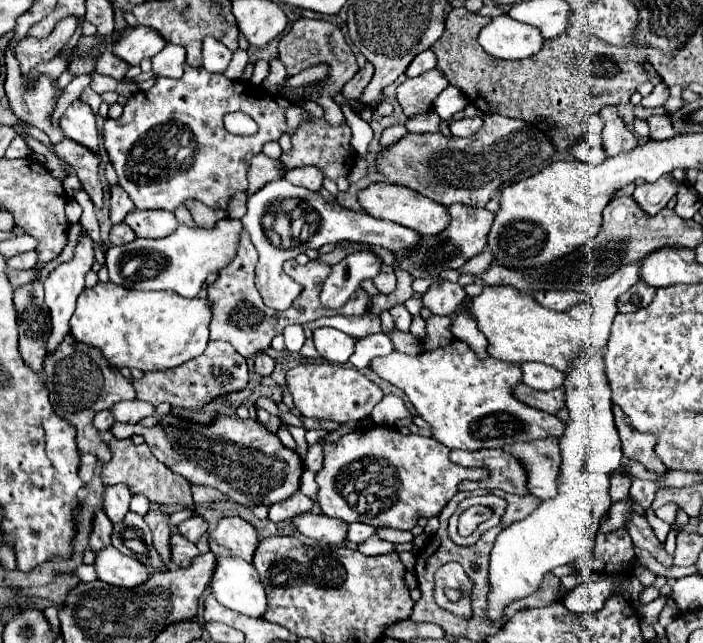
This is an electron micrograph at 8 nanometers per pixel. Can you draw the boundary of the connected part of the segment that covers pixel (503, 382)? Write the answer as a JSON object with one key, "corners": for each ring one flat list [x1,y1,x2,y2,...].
{"corners":[[454,340,446,348,438,348,432,352,418,354,418,356,392,352,388,356,374,358,370,362,370,368,378,376,388,380,390,384,404,390,404,394,410,398,416,412,428,422,428,426,432,430,432,438,438,440,440,444,448,446,450,450,458,448,458,450,466,450,466,452,476,452,476,450,484,450,484,448,502,448,512,442,526,442,526,440,536,440,542,436,562,436,564,428,566,428,566,424,558,416,536,410,536,408,528,408,526,404,518,402,512,396,512,388,522,378,518,364,500,362,494,358,478,360,476,354,470,350,470,346,460,340]]}

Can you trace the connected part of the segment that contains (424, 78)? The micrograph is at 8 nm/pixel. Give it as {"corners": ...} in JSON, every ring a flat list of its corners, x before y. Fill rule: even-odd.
{"corners":[[434,68,434,70,428,70,426,74,422,74,418,78,406,78,396,88,396,100,408,118,418,116,420,112,432,110,434,98,450,86,446,76,442,76,442,74,444,72]]}

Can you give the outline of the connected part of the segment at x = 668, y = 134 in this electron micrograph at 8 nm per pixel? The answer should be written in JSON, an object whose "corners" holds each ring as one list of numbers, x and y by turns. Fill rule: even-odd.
{"corners":[[650,116,648,120,648,128,650,128,650,140,664,140,664,138,672,138,676,136,676,130,670,124,668,116]]}

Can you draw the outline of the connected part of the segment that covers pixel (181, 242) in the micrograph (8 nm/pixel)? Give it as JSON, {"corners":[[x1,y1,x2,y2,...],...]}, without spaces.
{"corners":[[222,218,214,228,178,224,178,228,166,238,144,240,136,238,124,246,112,246,106,254,106,266,110,280,124,288,134,290,172,290,182,298,196,298,206,278,212,272,220,272,236,256,236,246,240,240,242,224,240,220]]}

